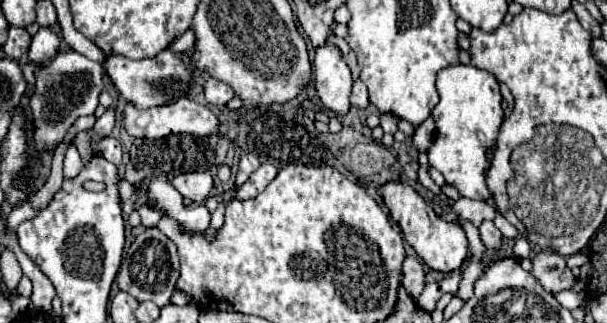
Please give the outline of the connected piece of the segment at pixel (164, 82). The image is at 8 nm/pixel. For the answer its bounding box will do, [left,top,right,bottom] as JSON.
[104,49,190,109]

